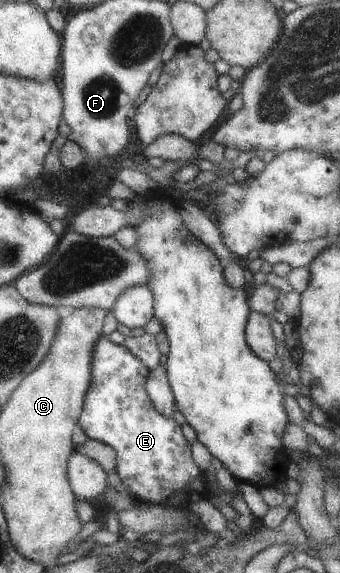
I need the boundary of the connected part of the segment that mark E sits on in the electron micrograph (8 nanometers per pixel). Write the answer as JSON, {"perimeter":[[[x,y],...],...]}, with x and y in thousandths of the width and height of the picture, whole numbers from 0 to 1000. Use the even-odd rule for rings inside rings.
{"perimeter":[[[309,586],[291,588],[271,600],[268,628],[265,670],[259,679],[247,684],[241,710],[232,726],[226,728],[224,740],[235,743],[235,749],[244,750],[259,766],[297,770],[303,775],[321,777],[332,782],[341,796],[335,824],[344,825],[347,831],[350,852],[374,853],[388,862],[391,869],[432,881],[450,880],[491,883],[488,880],[503,880],[503,885],[509,887],[524,887],[521,883],[532,883],[532,880],[544,880],[544,876],[568,878],[588,871],[609,869],[615,860],[612,845],[603,839],[597,824],[574,813],[574,808],[556,792],[559,775],[544,768],[538,759],[532,759],[529,743],[521,742],[506,729],[500,731],[485,729],[485,726],[474,726],[474,723],[456,716],[441,695],[432,691],[424,670],[438,644],[400,621],[391,621],[362,602],[332,600],[324,593],[315,593]]]}

